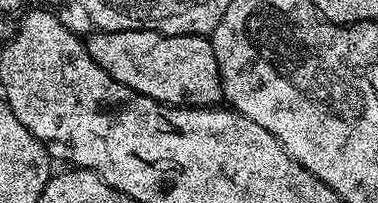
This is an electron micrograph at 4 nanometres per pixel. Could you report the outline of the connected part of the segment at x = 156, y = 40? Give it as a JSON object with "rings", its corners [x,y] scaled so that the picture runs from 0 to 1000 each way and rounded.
{"rings":[[[243,153],[225,212],[246,305],[310,404],[362,443],[429,512],[497,532],[556,532],[590,493],[590,409],[574,286],[545,177],[439,177],[434,158]]]}

